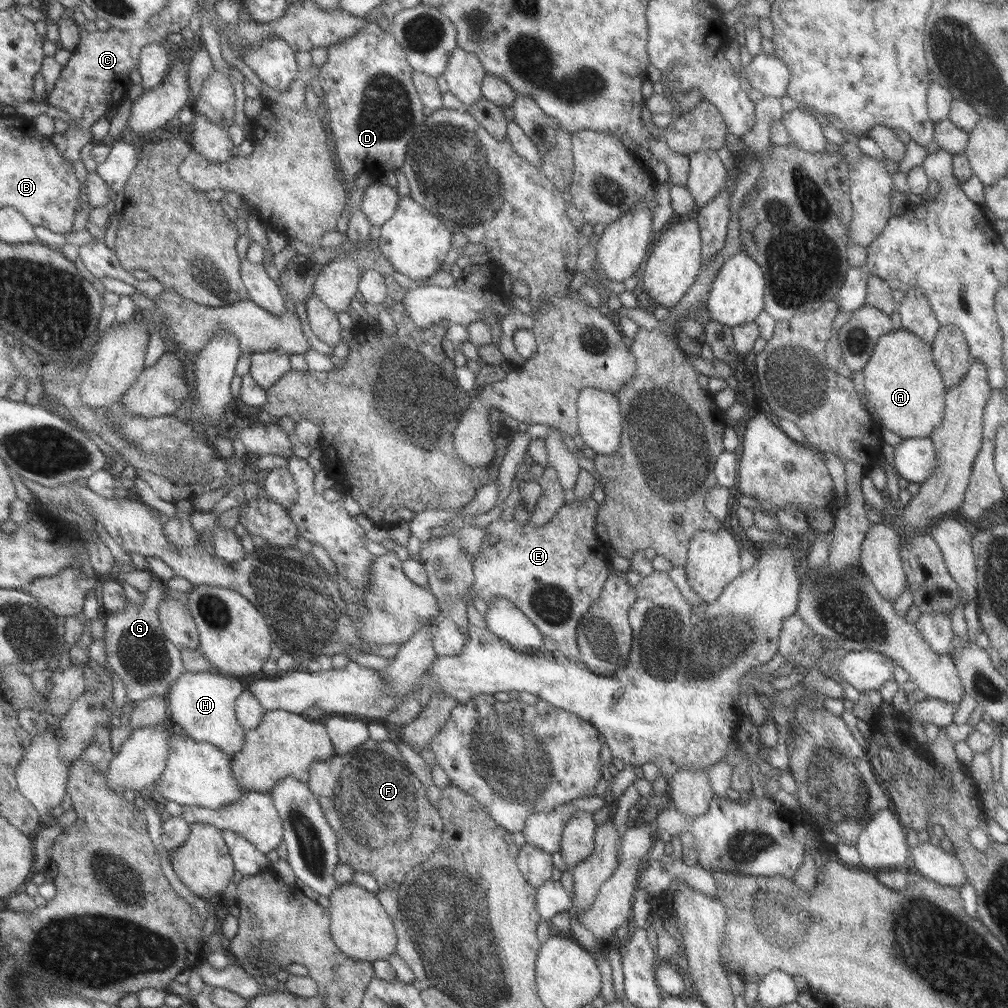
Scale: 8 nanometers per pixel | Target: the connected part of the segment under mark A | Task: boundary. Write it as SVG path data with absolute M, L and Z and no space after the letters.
M903 329L883 334L877 340L867 363L860 372L863 375L865 399L879 415L877 423L879 428L885 428L902 439L918 439L929 436L935 426L939 426L944 412L944 395L947 391L933 363L930 346L912 332Z

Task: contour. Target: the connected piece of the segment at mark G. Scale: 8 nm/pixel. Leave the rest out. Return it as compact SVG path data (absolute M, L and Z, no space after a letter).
M153 578L153 586L146 591L147 599L141 605L129 601L124 612L113 612L105 623L107 664L121 677L127 687L127 702L147 700L155 695L166 696L173 684L185 670L181 652L177 646L163 636L159 606L163 600L165 583Z

